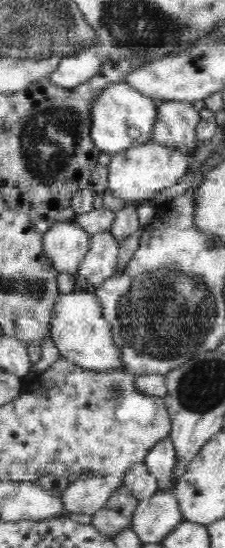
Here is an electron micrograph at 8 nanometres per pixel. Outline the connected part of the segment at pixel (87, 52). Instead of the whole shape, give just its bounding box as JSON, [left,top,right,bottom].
[48,45,104,88]

